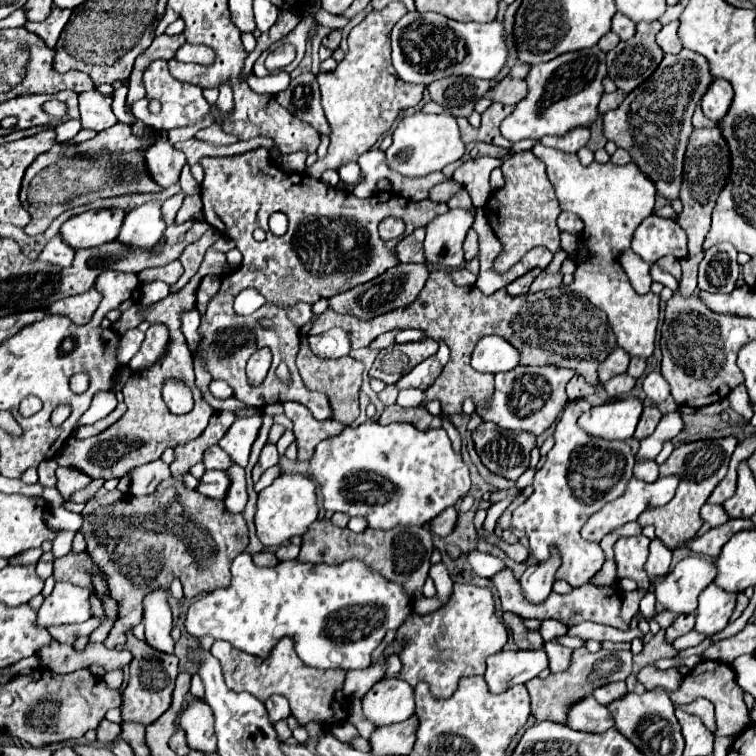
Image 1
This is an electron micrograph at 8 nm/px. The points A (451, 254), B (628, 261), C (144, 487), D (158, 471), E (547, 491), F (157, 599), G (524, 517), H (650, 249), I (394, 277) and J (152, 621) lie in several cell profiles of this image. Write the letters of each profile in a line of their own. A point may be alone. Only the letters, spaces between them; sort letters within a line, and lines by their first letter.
A
B
C D
E G
F J
H
I

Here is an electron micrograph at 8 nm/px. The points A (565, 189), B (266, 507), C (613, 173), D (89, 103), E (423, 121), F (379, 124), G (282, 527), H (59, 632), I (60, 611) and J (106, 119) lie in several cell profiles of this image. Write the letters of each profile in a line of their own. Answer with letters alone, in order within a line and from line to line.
A C
B G
D J
E
F
H
I

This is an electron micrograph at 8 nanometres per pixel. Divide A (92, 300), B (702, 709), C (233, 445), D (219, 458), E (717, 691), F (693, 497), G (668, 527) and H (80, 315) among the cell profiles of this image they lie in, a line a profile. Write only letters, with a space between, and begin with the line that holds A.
A H
B
C
D
E
F G

